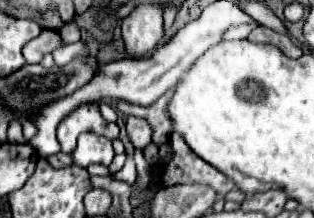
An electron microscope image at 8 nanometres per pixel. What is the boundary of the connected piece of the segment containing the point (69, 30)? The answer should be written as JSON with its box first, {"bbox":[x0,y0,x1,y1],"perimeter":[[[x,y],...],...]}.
{"bbox":[59,21,81,44],"perimeter":[[[75,21],[64,24],[60,29],[59,34],[64,44],[71,44],[81,39],[80,28]]]}

